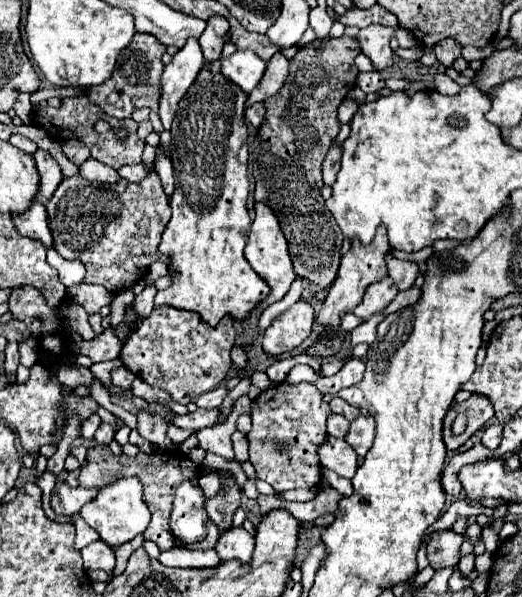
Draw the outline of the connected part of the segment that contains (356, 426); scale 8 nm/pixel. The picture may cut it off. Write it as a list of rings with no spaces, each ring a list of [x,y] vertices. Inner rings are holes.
[[[360,415],[351,422],[351,427],[347,436],[345,436],[345,440],[347,440],[347,444],[351,444],[351,448],[359,456],[369,452],[375,438],[375,426],[375,420],[370,415]]]

